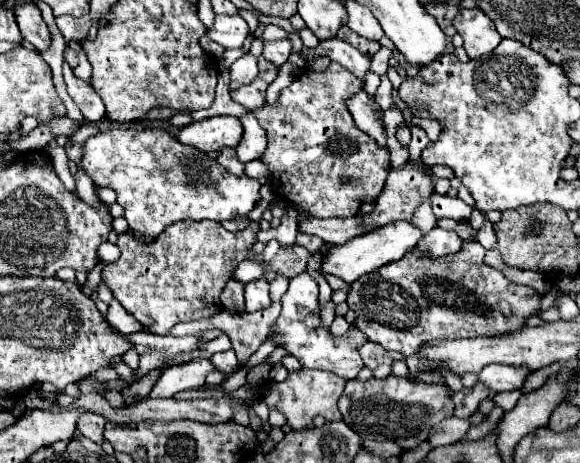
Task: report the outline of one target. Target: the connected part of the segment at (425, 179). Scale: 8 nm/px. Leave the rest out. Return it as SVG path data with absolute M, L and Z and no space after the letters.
M416 165L390 169L386 187L374 203L374 211L364 215L366 227L384 227L398 219L410 219L414 209L432 197L434 175L424 175Z

